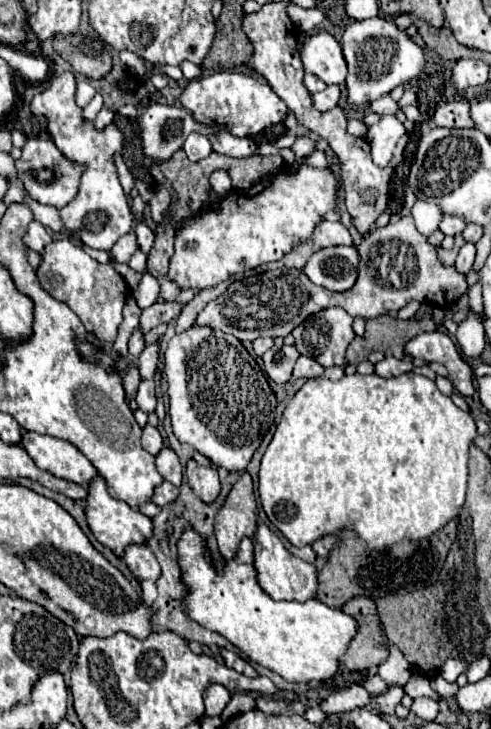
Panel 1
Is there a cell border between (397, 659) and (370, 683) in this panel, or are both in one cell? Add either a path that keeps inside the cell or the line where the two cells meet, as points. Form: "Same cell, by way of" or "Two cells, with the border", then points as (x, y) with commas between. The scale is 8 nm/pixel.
Two cells, with the border (375, 674), (377, 676), (382, 677), (382, 679), (384, 679), (386, 683), (389, 683), (389, 686)

